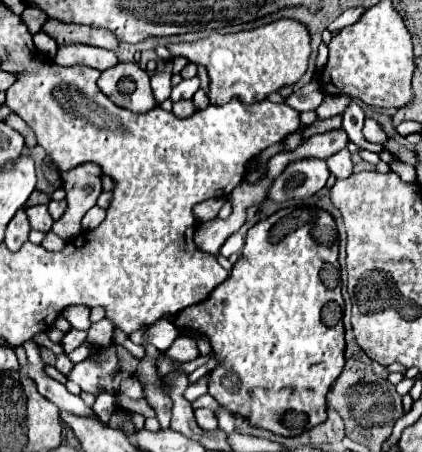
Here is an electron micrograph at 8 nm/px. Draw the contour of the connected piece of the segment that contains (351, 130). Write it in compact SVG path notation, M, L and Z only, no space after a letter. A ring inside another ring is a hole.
M351 101L343 114L342 128L346 131L351 142L364 150L380 153L384 148L382 144L373 144L365 140L362 128L365 121L365 113L359 105Z

